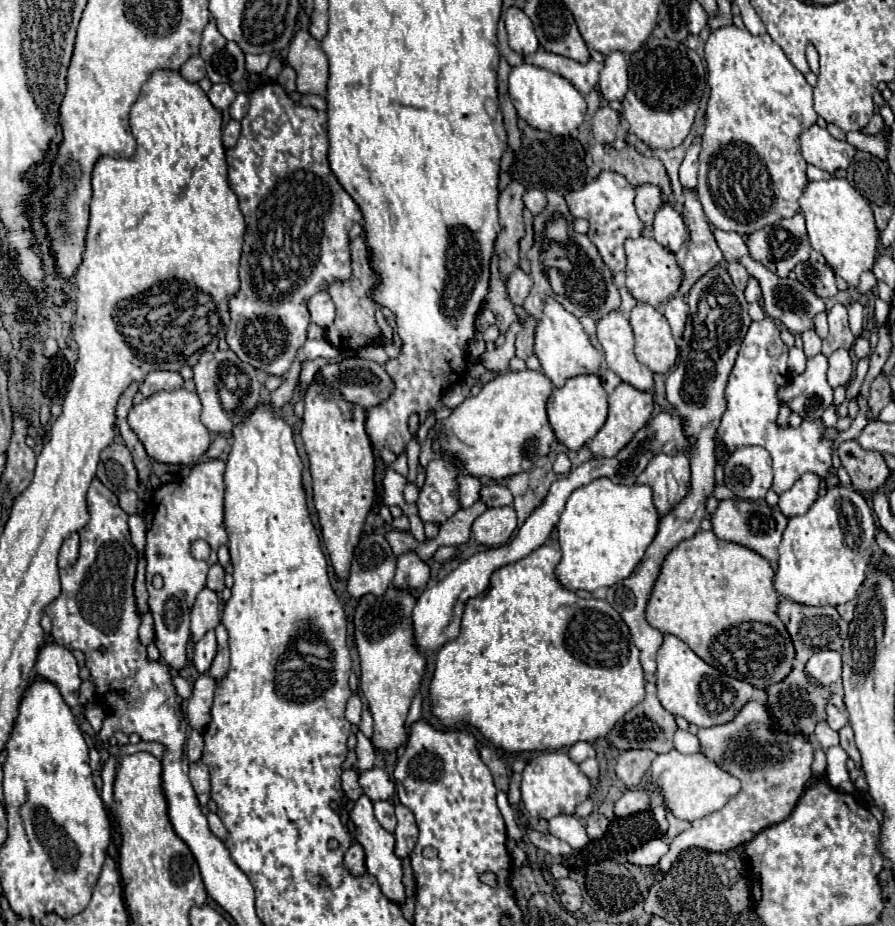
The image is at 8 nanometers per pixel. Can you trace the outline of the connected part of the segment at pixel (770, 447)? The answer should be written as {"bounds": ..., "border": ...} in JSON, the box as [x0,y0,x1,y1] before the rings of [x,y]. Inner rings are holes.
{"bounds":[718,318,832,494],"border":[[[764,318],[762,322],[752,322],[750,330],[740,346],[734,370],[728,378],[726,400],[728,408],[722,416],[718,438],[724,446],[722,464],[726,464],[728,456],[742,446],[764,446],[774,462],[774,486],[772,490],[782,494],[804,474],[812,472],[820,478],[826,478],[832,468],[832,440],[824,438],[824,422],[804,420],[802,426],[780,426],[778,424],[778,390],[788,384],[788,347],[776,328],[772,318]]]}

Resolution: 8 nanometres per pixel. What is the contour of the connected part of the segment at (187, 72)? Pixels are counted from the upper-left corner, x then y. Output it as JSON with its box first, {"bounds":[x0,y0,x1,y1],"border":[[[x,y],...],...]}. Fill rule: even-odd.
{"bounds":[180,56,206,82],"border":[[[192,56],[192,58],[180,68],[180,74],[182,74],[182,78],[188,80],[188,82],[200,82],[200,80],[206,76],[206,72],[204,72],[204,62],[200,60],[200,56]]]}

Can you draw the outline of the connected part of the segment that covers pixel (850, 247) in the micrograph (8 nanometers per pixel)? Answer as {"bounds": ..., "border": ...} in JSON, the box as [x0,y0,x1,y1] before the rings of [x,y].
{"bounds":[800,178,878,286],"border":[[[830,178],[808,182],[800,196],[800,210],[806,218],[810,246],[826,258],[834,274],[844,278],[850,286],[858,286],[860,274],[872,268],[878,254],[878,228],[868,200],[846,178]]]}

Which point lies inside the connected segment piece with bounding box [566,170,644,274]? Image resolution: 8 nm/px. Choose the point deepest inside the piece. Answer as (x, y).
(607, 203)

